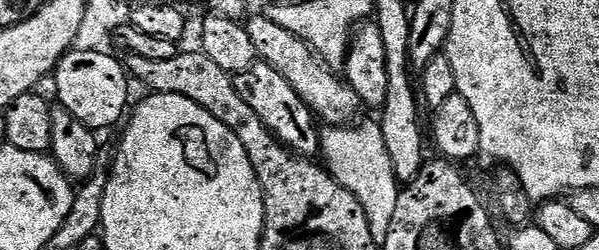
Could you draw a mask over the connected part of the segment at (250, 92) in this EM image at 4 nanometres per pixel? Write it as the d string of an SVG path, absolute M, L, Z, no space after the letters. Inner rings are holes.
M256 62L251 68L234 77L234 85L236 94L240 94L240 98L244 98L244 103L254 111L256 118L260 118L260 122L264 122L264 126L268 126L270 133L285 148L307 158L313 157L313 152L319 151L320 128L316 123L314 113L302 101L300 94L296 94L296 90L292 90L292 85L277 70L272 70L272 66Z

